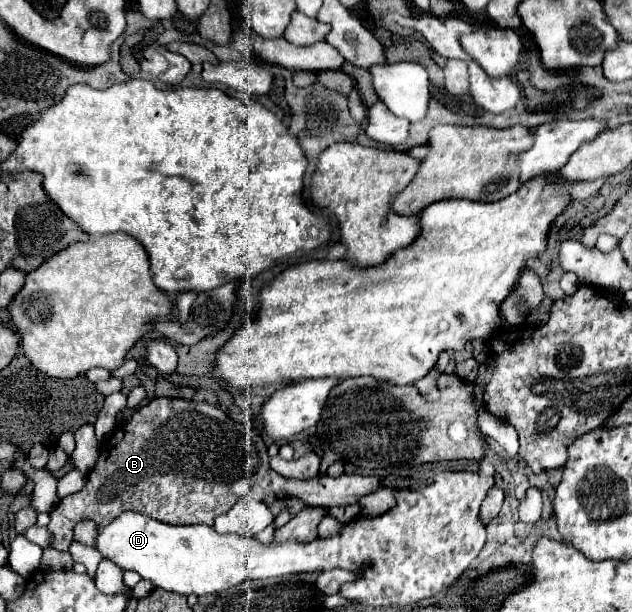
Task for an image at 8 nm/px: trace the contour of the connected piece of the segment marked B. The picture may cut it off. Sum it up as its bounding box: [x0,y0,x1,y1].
[49,398,383,550]

